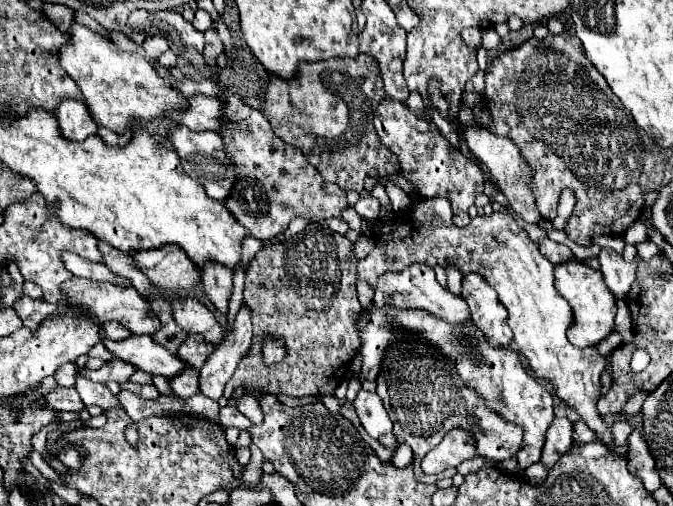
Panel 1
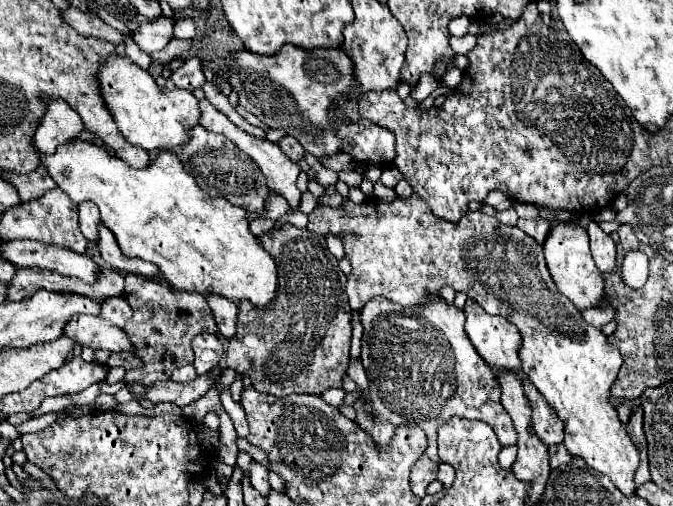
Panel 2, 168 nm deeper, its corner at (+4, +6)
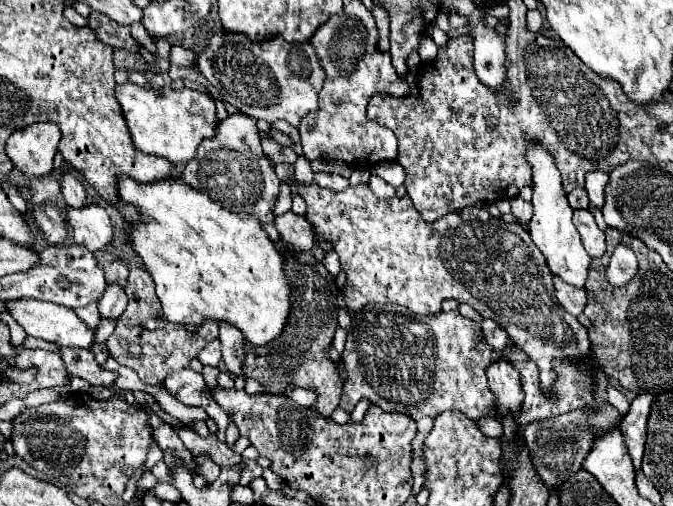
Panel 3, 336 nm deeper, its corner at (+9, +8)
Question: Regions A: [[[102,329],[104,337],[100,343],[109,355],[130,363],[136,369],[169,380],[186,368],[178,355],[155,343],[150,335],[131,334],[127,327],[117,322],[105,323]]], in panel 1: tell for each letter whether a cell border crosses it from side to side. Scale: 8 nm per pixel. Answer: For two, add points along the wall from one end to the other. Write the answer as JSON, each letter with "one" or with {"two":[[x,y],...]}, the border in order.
{"A":{"two":[[131,334],[121,340],[112,340],[104,337]]}}

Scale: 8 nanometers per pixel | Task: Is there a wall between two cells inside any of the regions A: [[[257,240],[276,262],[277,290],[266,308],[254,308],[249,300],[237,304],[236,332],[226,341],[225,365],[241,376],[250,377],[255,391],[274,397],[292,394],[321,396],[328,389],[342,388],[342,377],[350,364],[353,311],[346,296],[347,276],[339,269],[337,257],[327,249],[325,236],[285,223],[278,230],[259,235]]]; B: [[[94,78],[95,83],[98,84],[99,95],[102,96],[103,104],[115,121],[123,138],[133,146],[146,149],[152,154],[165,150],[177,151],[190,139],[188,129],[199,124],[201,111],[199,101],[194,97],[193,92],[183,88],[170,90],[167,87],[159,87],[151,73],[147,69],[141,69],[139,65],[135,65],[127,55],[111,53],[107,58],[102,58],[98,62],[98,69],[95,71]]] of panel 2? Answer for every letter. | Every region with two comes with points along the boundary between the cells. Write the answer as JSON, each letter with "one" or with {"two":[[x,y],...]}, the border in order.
{"A":"one","B":"one"}

